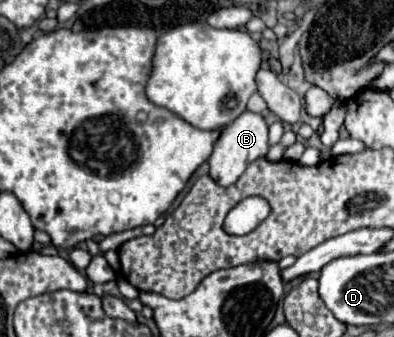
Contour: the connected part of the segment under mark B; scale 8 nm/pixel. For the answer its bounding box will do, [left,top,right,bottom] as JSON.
[208,110,268,186]

